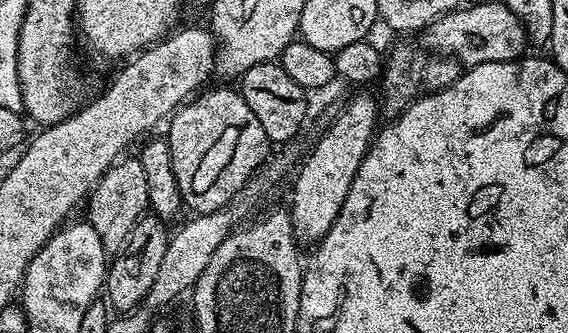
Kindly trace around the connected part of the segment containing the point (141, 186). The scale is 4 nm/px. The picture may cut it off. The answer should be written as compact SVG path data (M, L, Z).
M135 156L127 157L117 160L101 175L86 199L86 220L98 231L98 239L102 239L102 247L108 255L119 255L127 250L134 227L149 212L146 171L142 171L142 163Z

